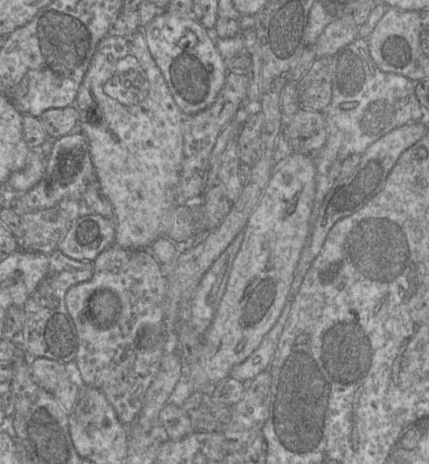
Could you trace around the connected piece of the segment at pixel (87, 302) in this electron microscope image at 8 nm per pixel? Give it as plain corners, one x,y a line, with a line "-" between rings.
113,242
93,260
93,265
93,276
70,287
65,295
66,307
78,336
74,361
84,385
101,390
119,420
128,426
142,408
145,394
159,370
165,344
173,333
168,331
164,322
163,302
167,280
162,265
149,249
126,249

